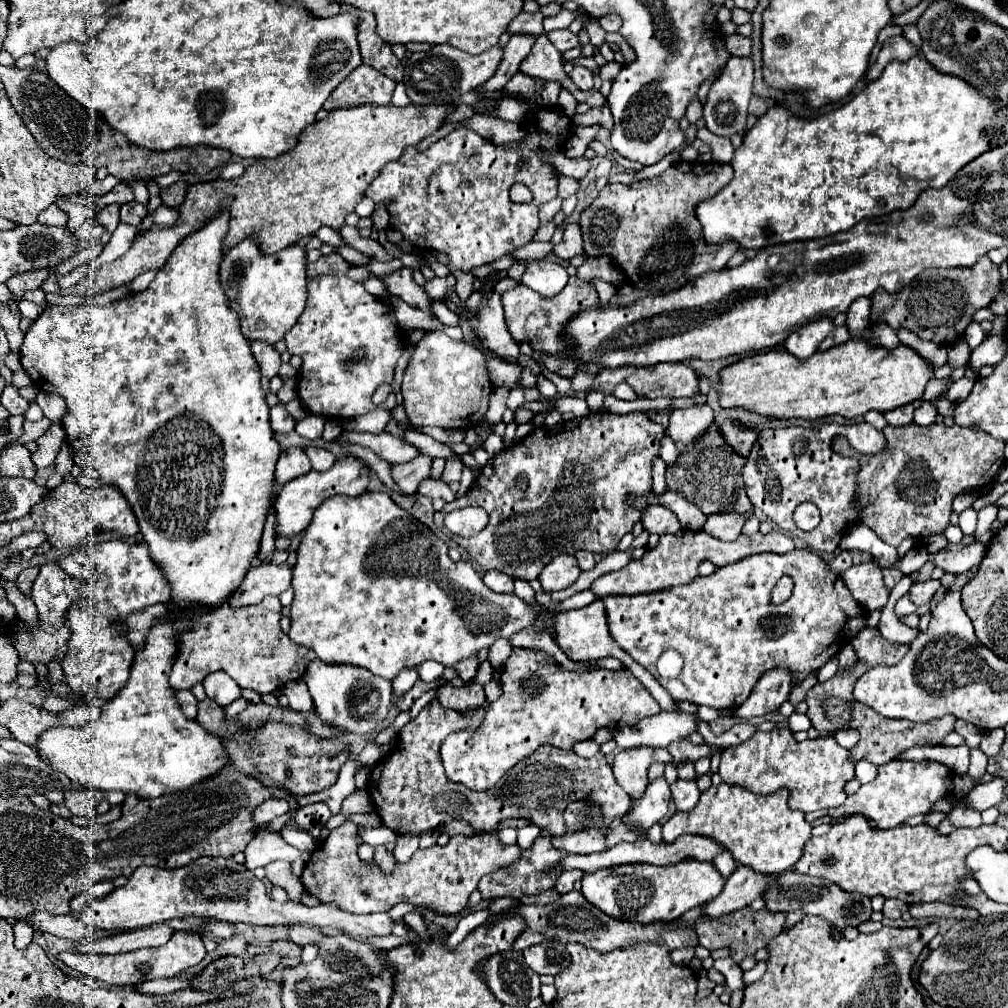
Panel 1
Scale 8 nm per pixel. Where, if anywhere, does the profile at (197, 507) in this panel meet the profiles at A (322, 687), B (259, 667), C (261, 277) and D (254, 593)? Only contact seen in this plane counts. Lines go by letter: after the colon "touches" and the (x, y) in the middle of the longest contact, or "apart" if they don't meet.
A: apart
B: touches (196, 605)
C: touches (229, 300)
D: touches (240, 581)

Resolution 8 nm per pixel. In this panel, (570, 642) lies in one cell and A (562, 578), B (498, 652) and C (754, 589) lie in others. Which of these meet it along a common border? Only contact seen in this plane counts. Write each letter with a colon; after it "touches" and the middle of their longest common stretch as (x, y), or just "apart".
A: apart
B: apart
C: touches (612, 636)

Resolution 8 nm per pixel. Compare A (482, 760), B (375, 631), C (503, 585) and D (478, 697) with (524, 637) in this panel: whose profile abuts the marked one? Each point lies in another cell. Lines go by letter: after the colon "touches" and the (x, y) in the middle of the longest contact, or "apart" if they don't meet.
A: touches (548, 654)
B: touches (520, 629)
C: apart
D: apart

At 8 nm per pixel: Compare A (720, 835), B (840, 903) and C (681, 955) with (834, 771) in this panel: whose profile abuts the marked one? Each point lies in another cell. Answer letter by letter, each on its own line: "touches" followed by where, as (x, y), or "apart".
A: touches (767, 793)
B: apart
C: apart

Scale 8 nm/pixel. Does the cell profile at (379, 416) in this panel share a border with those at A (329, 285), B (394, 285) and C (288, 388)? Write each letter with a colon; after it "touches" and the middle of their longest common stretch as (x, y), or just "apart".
A: touches (360, 416)
B: apart
C: apart

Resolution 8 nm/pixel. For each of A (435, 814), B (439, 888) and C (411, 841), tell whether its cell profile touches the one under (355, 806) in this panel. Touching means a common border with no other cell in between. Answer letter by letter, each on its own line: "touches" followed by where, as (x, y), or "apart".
A: touches (370, 798)
B: touches (339, 826)
C: apart

